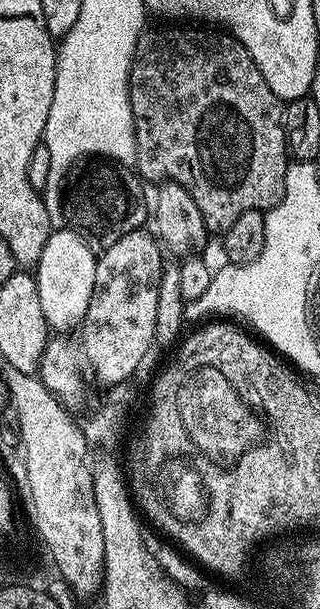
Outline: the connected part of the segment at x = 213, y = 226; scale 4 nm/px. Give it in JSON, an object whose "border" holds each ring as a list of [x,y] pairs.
{"border":[[[190,27],[194,29],[166,29],[162,37],[158,33],[143,35],[138,40],[138,46],[134,52],[134,61],[130,64],[130,106],[134,116],[134,134],[136,135],[136,162],[138,161],[138,173],[146,181],[161,183],[164,181],[174,181],[196,202],[196,207],[200,207],[200,215],[204,215],[204,223],[211,234],[224,235],[244,211],[261,209],[269,211],[275,209],[282,202],[284,195],[284,175],[288,164],[288,154],[286,152],[286,132],[282,126],[282,115],[284,112],[283,102],[264,83],[264,75],[260,75],[260,67],[248,55],[248,51],[236,38],[231,37],[225,31],[214,31],[209,33],[206,27]]]}

